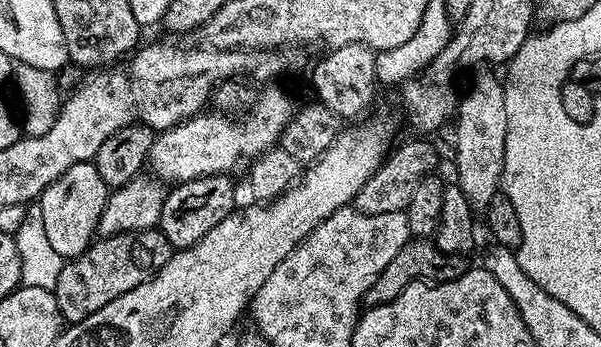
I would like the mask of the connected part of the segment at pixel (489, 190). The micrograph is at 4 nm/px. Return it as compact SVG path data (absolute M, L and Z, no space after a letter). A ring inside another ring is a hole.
M478 71L466 98L456 109L458 130L454 133L454 161L458 164L456 183L475 210L482 211L499 196L504 167L504 147L508 131L508 111L504 107L506 86L494 71Z

